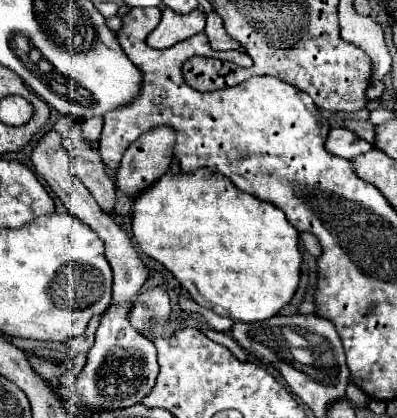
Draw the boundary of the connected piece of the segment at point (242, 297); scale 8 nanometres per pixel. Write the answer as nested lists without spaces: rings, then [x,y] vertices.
[[[164,174],[162,180],[136,198],[132,234],[138,248],[164,264],[194,302],[238,322],[262,322],[276,316],[292,300],[300,284],[300,232],[286,220],[282,210],[236,190],[220,174]]]

